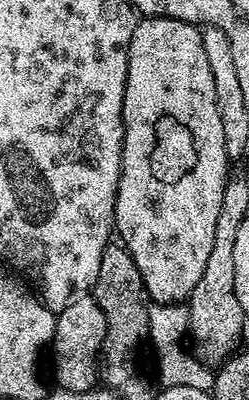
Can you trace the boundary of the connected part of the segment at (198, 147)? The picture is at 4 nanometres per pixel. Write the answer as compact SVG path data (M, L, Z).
M146 16L138 19L135 34L131 34L129 43L129 61L127 62L127 86L123 98L123 154L121 155L121 173L115 202L116 235L120 243L131 254L135 266L139 266L145 283L148 299L162 304L175 304L188 301L193 293L195 282L203 276L207 257L211 254L211 245L215 242L215 221L219 219L219 206L223 202L225 182L231 175L231 161L223 146L223 125L219 123L219 114L215 110L215 81L211 78L211 62L207 62L207 53L203 50L202 29L195 24L188 24L170 16Z

